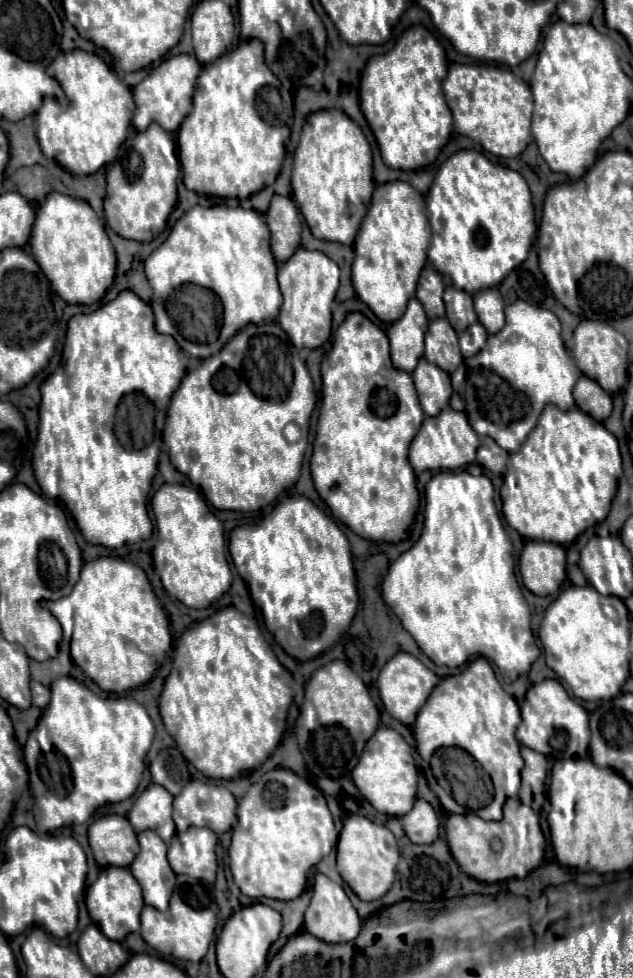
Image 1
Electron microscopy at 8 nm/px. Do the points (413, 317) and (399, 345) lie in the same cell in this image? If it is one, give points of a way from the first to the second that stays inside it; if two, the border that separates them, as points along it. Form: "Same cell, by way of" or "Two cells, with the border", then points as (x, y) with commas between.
Same cell, by way of (398, 329)

